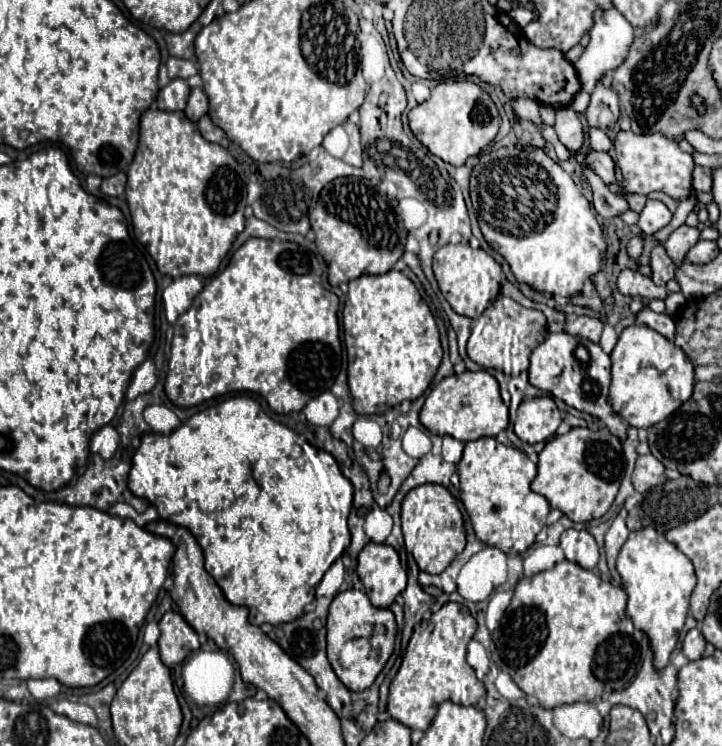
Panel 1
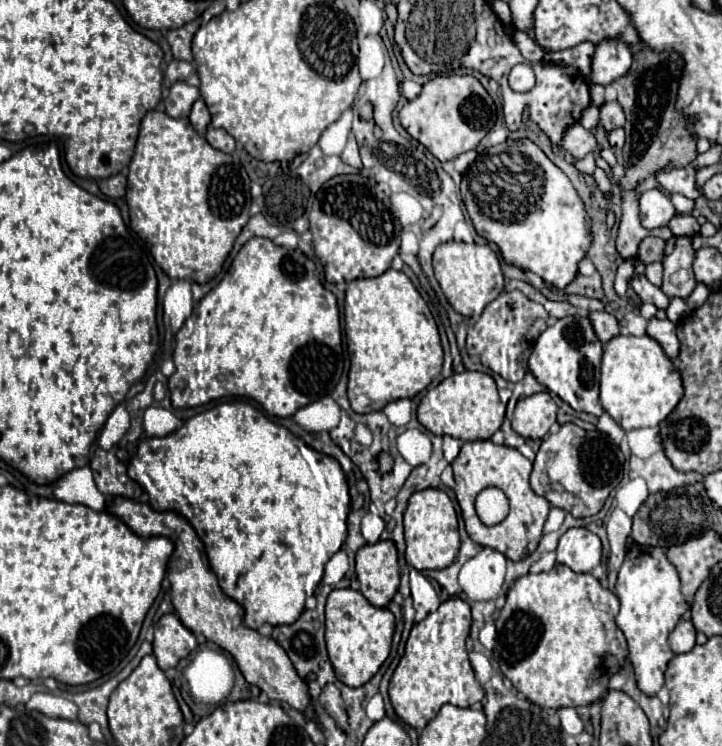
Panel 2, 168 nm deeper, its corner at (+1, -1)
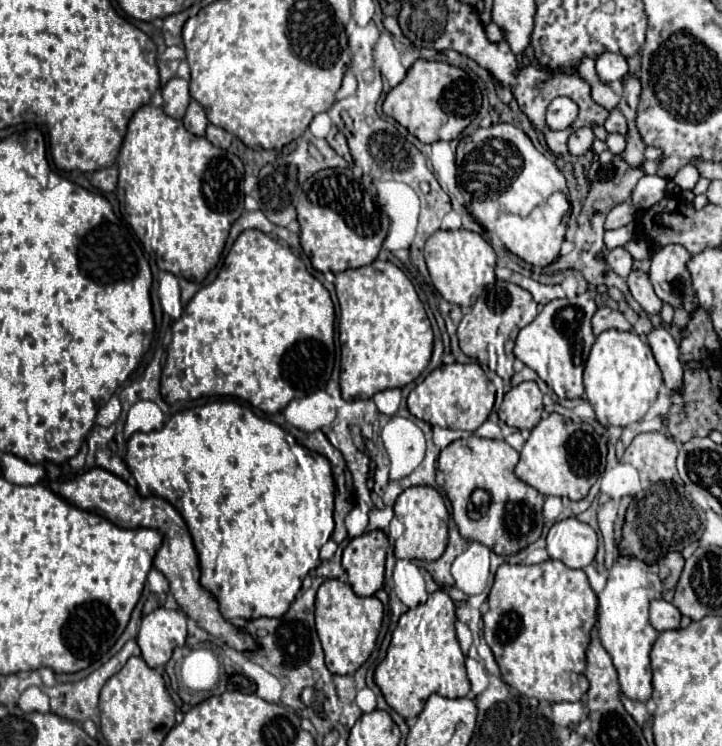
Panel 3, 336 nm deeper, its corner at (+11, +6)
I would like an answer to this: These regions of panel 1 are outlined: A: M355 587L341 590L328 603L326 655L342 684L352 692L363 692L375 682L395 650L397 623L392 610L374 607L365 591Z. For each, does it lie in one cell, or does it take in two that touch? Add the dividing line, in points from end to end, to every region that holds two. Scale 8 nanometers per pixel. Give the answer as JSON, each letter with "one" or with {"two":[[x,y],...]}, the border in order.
{"A":"one"}

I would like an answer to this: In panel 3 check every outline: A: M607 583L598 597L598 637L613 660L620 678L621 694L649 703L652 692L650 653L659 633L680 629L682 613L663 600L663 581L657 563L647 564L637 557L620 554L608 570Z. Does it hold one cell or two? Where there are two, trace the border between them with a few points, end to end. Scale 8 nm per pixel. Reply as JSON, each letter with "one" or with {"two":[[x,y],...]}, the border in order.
{"A":{"two":[[662,599],[655,599],[648,609],[649,621],[659,632]]}}

